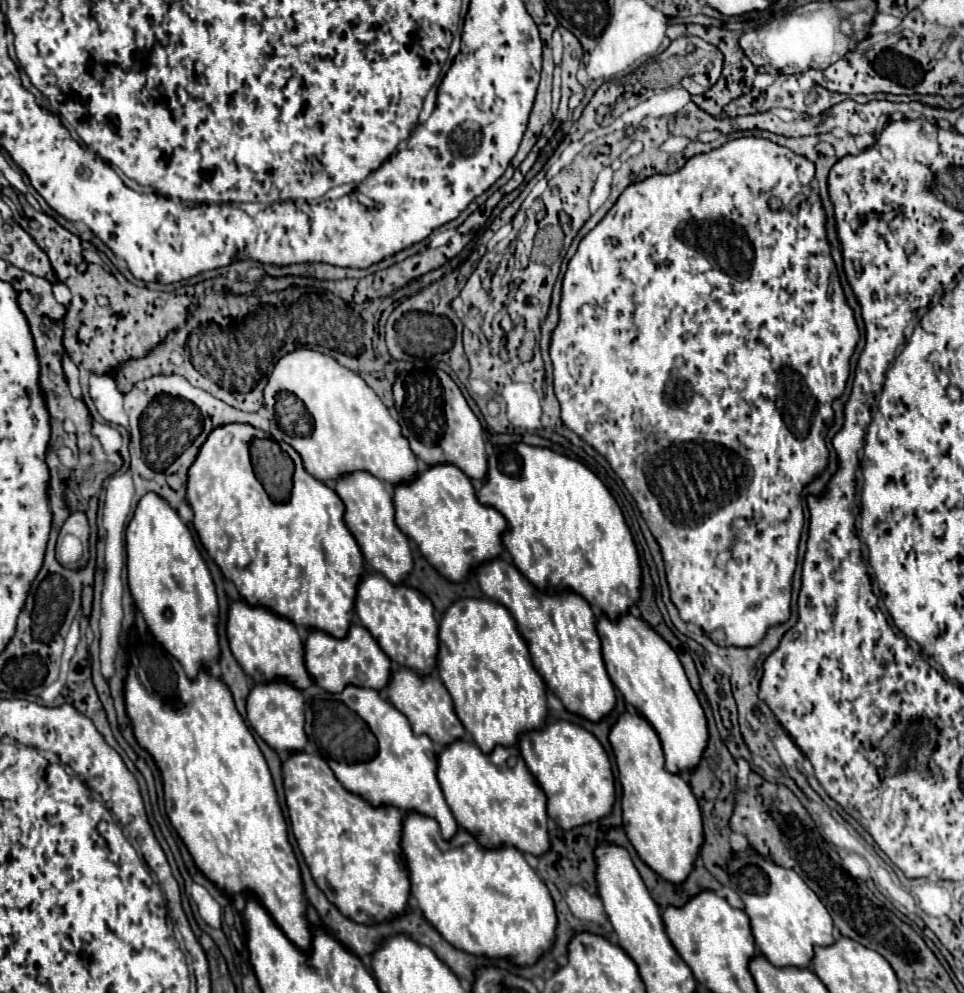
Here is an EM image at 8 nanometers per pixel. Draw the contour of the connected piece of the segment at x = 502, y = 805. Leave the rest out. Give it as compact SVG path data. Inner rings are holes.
M455 741L441 751L437 775L453 817L463 829L471 831L471 835L479 835L483 847L515 847L521 853L531 853L535 857L541 857L551 849L547 833L547 797L529 773L517 747L495 747L491 755L485 755L475 743Z

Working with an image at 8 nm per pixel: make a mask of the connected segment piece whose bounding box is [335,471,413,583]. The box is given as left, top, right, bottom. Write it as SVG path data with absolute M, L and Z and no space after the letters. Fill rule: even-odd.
M357 471L357 473L341 477L335 483L335 491L345 505L345 525L355 537L359 549L363 551L365 561L377 573L391 579L391 583L403 583L413 569L413 557L411 557L409 539L401 533L401 529L395 523L395 507L391 503L391 489L381 479L369 473Z

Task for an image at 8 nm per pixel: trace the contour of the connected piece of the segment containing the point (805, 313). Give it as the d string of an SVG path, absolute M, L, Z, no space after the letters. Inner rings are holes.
M739 137L727 141L719 149L695 155L673 175L653 175L627 187L609 213L581 241L575 257L569 261L563 279L559 325L551 339L555 395L561 403L563 423L607 459L611 469L633 495L643 519L661 545L671 601L677 605L681 619L701 627L705 635L721 647L753 647L765 637L771 625L789 619L791 577L797 565L797 545L803 529L803 507L799 495L801 489L827 467L829 451L821 431L825 423L833 421L831 403L845 389L849 357L859 341L853 311L847 305L829 253L825 211L819 197L807 189L807 183L813 177L815 165L787 147L775 145L767 139ZM771 197L783 197L781 209L769 209ZM737 519L749 523L737 527ZM719 557L729 559L721 563Z

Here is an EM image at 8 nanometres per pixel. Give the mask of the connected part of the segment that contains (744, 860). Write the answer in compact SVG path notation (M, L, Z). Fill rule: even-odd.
M759 853L735 855L729 861L731 887L745 903L745 913L751 919L755 945L775 967L809 967L813 947L829 947L833 937L833 919L819 897L789 869L771 863Z

